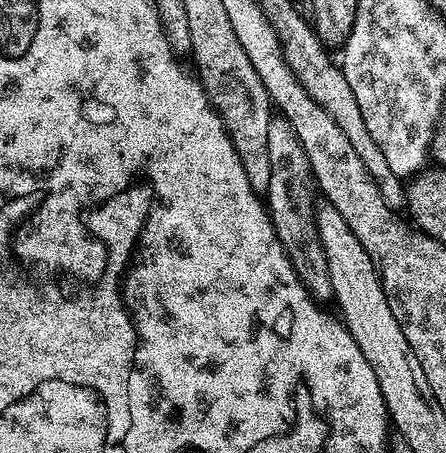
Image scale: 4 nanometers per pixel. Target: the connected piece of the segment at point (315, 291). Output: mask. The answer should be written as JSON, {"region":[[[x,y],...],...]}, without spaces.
{"region":[[[274,116],[270,120],[268,147],[272,171],[266,191],[266,205],[268,215],[274,224],[274,232],[298,280],[302,280],[302,284],[307,288],[309,296],[321,304],[331,303],[334,295],[330,284],[330,264],[326,264],[326,248],[322,248],[322,240],[318,236],[316,223],[318,202],[312,199],[312,190],[314,194],[312,170],[308,167],[308,157],[298,136],[282,116]]]}

